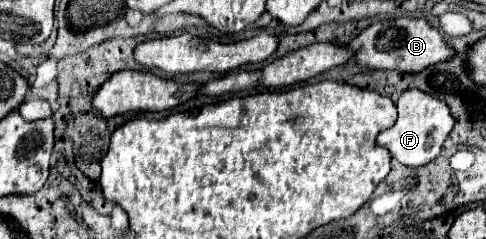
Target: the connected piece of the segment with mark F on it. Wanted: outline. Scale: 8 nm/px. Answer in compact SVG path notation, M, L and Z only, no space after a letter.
M411 88L399 96L397 108L399 108L397 122L377 136L377 144L385 146L395 160L399 160L401 164L405 164L409 168L419 168L419 166L429 164L431 160L435 160L439 156L443 142L453 128L453 116L451 116L447 104L431 94Z

